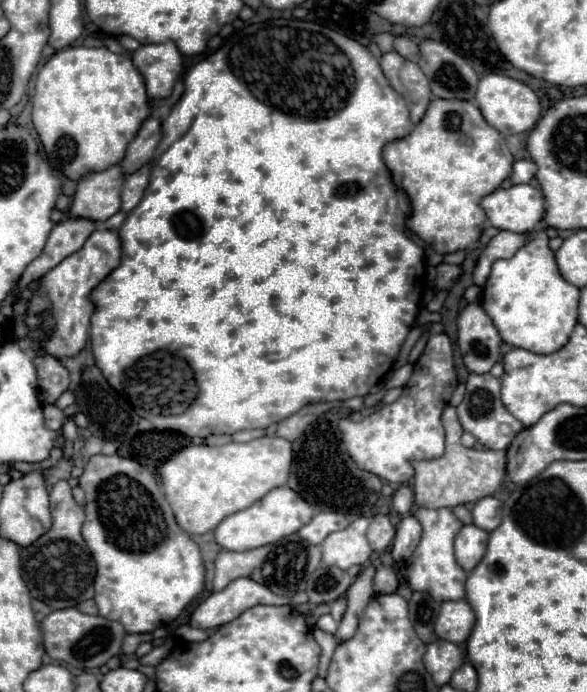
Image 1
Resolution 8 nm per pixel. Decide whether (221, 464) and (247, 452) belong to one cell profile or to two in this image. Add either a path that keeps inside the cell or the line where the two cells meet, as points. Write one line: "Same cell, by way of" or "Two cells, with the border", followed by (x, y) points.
Same cell, by way of (242, 454)

